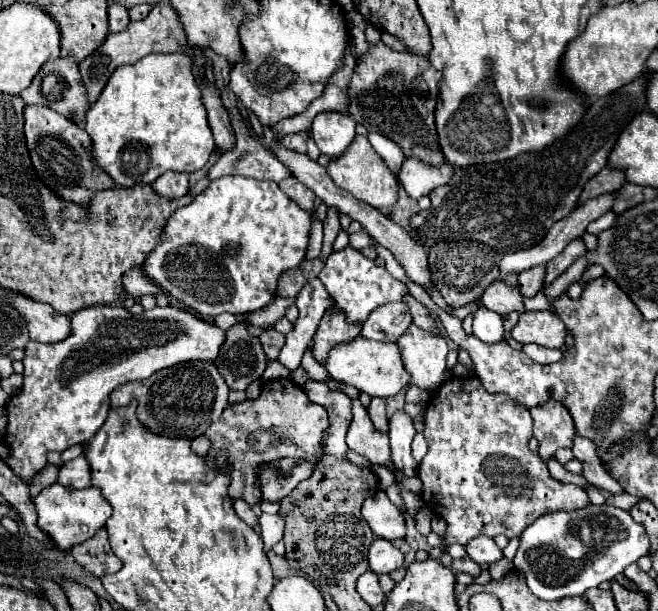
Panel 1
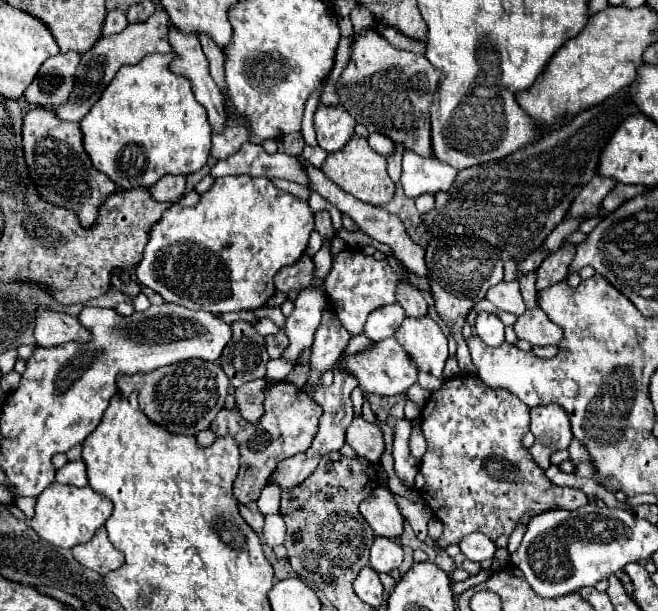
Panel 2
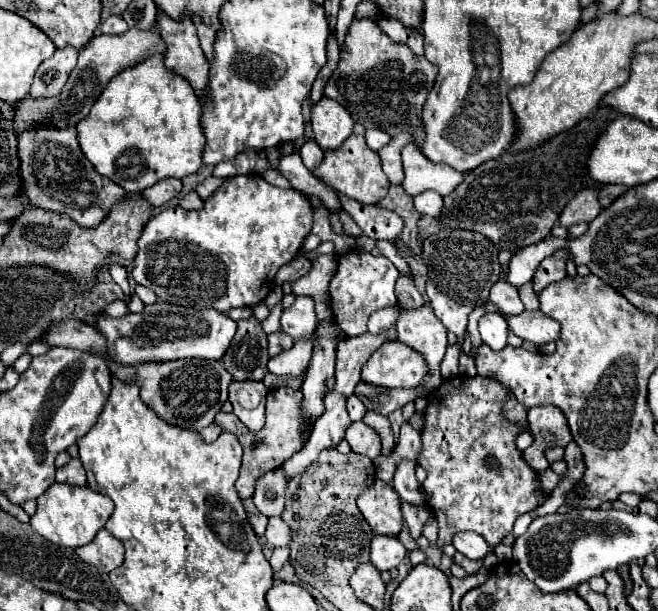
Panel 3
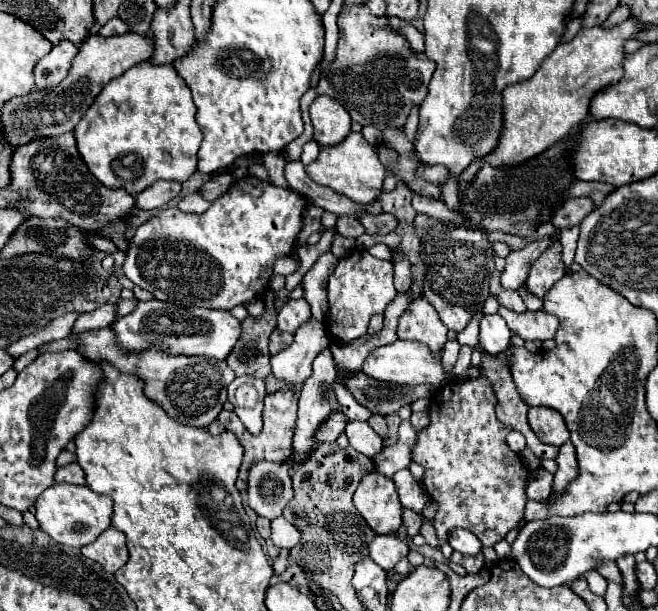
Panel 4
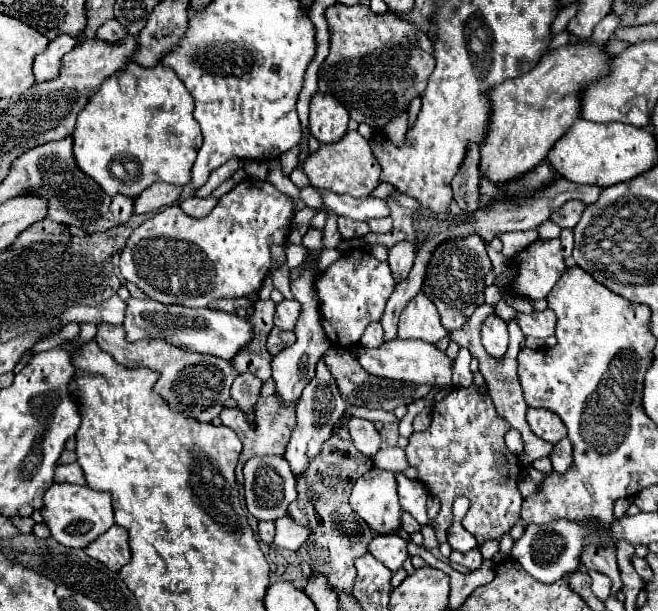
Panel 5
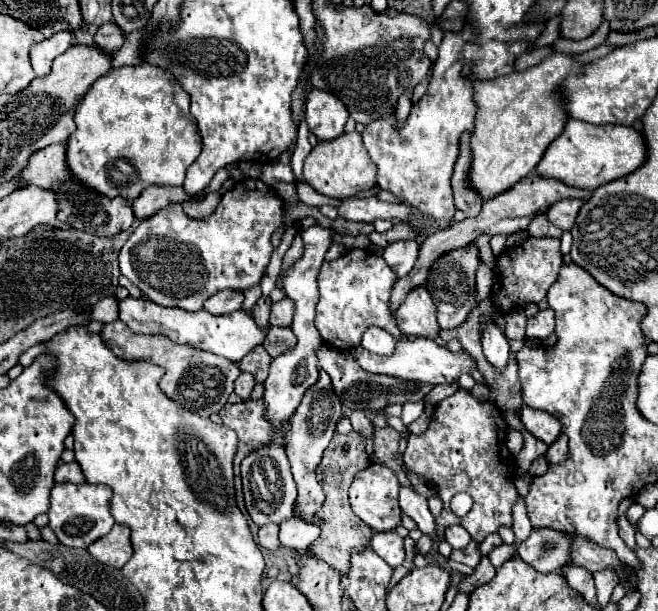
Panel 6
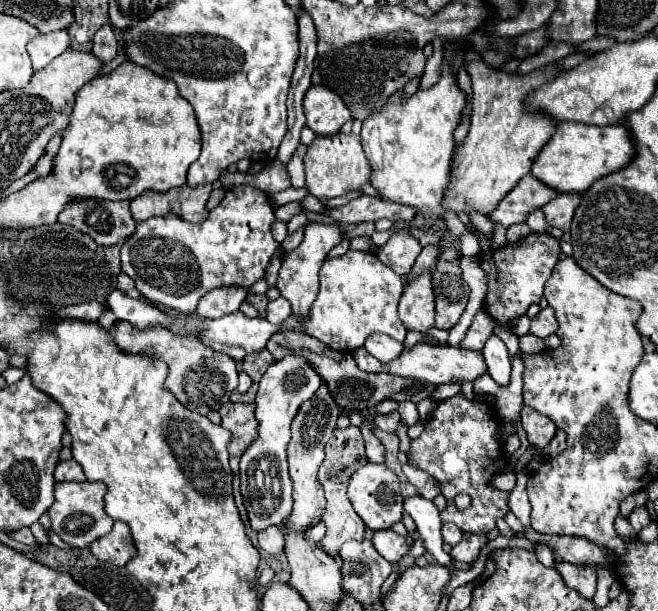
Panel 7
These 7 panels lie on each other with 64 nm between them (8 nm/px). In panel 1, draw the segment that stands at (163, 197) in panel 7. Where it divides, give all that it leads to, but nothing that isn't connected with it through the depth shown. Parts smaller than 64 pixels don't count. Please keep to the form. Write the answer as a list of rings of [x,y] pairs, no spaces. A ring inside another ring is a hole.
[[[166,172],[152,184],[152,188],[154,192],[160,192],[160,196],[164,198],[180,198],[188,194],[188,174]]]

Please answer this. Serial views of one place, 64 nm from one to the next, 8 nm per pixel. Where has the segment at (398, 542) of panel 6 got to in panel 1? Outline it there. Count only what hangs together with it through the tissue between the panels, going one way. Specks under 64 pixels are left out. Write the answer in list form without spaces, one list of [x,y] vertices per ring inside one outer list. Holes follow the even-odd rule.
[[[374,540],[370,546],[370,570],[376,574],[390,574],[392,570],[402,566],[402,552],[390,540]]]

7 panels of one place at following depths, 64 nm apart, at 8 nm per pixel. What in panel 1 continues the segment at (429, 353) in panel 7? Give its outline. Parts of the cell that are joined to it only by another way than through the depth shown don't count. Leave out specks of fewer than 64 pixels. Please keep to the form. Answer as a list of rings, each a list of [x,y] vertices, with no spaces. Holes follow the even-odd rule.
[[[358,336],[356,340],[348,342],[348,344],[336,346],[330,352],[324,368],[330,372],[332,380],[356,386],[360,392],[366,392],[366,394],[378,396],[378,398],[396,396],[402,388],[406,388],[410,384],[410,374],[406,372],[406,368],[402,364],[402,356],[398,352],[398,346],[366,340],[362,336]]]

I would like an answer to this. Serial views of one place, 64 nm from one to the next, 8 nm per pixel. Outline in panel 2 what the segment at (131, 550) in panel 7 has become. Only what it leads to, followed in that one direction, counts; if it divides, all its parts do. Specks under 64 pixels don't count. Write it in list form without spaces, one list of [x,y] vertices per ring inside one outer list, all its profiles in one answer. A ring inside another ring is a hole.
[[[100,528],[90,542],[72,548],[72,554],[82,566],[92,568],[98,574],[108,574],[124,564],[124,556],[110,544],[106,528]]]

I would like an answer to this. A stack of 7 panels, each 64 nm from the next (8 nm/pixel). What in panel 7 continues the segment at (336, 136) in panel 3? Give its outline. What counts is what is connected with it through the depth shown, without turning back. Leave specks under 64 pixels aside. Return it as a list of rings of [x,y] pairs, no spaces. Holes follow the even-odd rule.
[[[324,86],[308,88],[304,96],[304,114],[306,126],[320,136],[338,134],[340,126],[352,118],[344,100]]]

